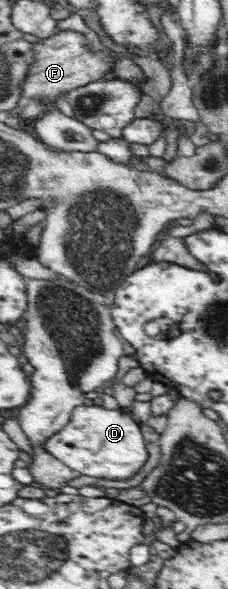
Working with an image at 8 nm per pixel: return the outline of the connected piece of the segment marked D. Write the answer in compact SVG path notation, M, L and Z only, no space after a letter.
M101 405L76 406L68 424L45 440L43 447L75 472L105 480L129 480L145 466L149 456L141 426L129 411L121 407L109 410Z

